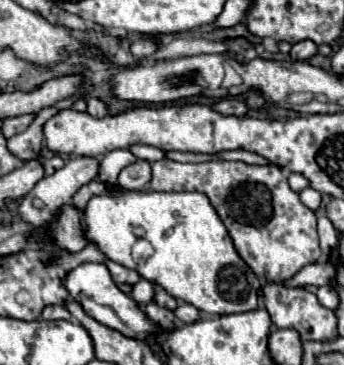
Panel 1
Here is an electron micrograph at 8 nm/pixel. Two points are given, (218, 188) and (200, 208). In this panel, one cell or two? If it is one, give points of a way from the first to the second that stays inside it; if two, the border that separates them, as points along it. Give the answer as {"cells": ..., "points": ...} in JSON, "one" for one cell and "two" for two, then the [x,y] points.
{"cells":"two","points":[[148,189],[159,192],[197,191],[207,195],[216,213],[220,216],[222,223],[228,229],[238,255],[252,269]]}

